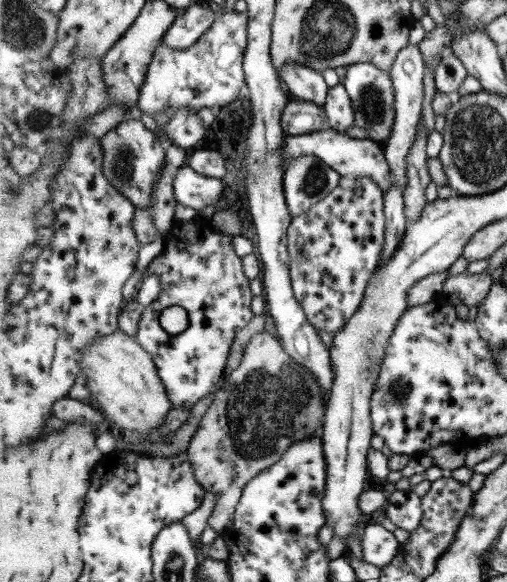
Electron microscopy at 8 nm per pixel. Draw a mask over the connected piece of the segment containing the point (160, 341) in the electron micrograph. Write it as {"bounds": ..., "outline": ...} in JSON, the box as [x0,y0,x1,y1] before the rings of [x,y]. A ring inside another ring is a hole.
{"bounds":[137,217,255,408],"outline":[[[199,217],[188,222],[176,223],[164,237],[164,249],[150,262],[146,276],[161,277],[161,294],[150,304],[146,304],[142,314],[137,339],[158,366],[167,394],[173,408],[191,408],[199,400],[214,394],[225,384],[225,368],[231,356],[231,348],[239,330],[243,330],[255,318],[252,309],[254,291],[249,276],[244,271],[242,258],[237,256],[233,246],[233,236],[223,236],[213,228],[210,219]],[[178,304],[189,313],[189,328],[179,335],[167,332],[160,324],[161,314],[166,308]]]}

